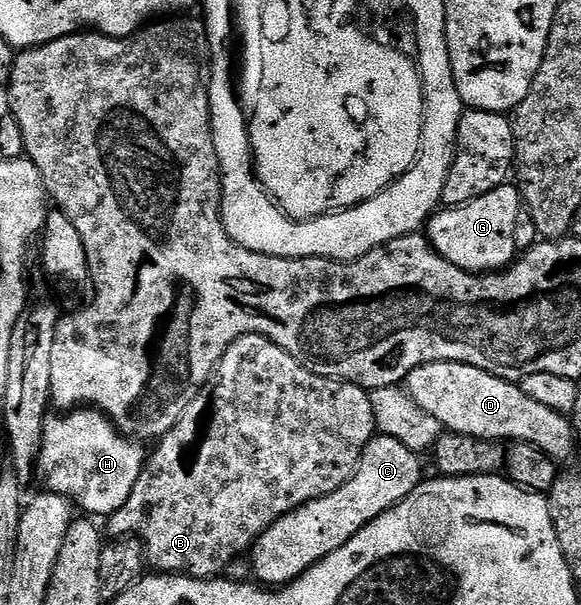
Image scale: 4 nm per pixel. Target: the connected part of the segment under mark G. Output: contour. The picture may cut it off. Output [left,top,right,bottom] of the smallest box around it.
[424,185,523,273]

